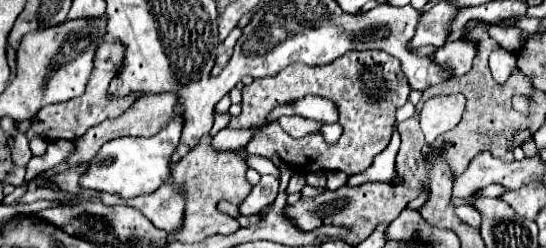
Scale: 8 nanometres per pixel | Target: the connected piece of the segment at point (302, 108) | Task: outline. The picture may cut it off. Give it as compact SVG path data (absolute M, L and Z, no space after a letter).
M309 96L299 102L289 102L285 106L277 106L271 112L271 118L267 118L267 120L273 122L281 116L305 116L305 118L321 120L327 124L339 120L339 112L337 112L335 102L329 102L327 98L319 98L319 96Z

